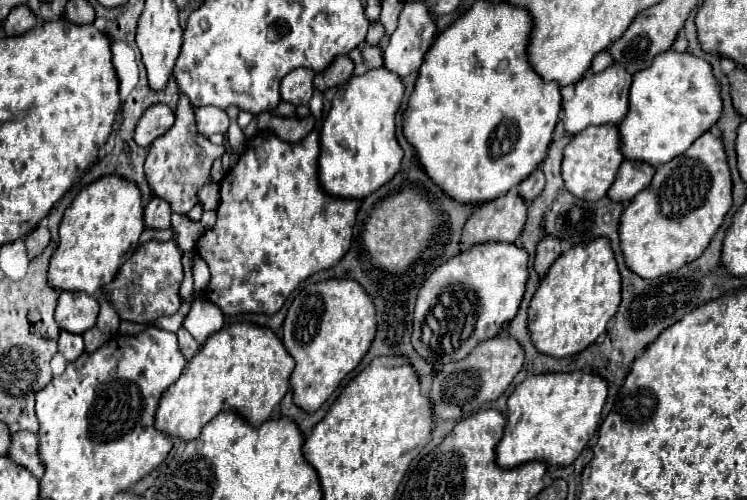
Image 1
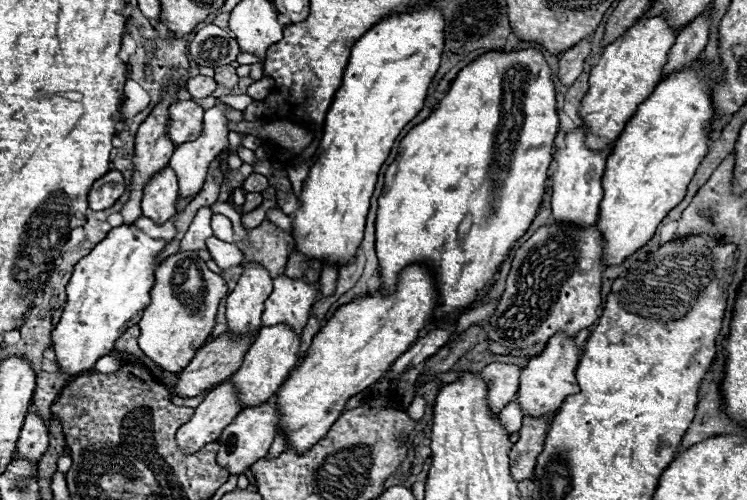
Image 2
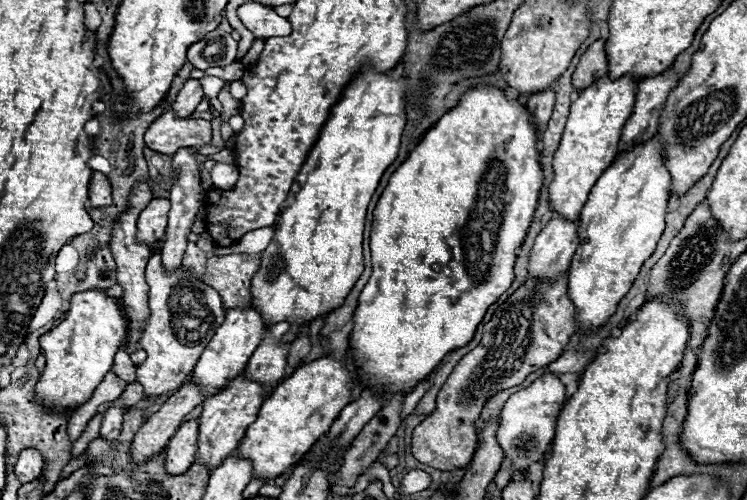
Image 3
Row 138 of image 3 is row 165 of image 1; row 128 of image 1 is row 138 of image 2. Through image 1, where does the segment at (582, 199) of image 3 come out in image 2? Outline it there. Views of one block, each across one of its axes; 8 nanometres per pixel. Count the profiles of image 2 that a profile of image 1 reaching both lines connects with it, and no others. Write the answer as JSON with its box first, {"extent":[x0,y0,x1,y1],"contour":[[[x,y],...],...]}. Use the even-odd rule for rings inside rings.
{"extent":[580,16,676,148],"contour":[[[654,16],[636,22],[630,30],[624,32],[624,36],[620,36],[604,50],[600,62],[590,72],[590,88],[580,104],[582,126],[588,128],[588,148],[604,148],[604,144],[614,144],[626,122],[660,82],[662,66],[666,64],[674,42],[676,32],[666,24],[664,16]]]}

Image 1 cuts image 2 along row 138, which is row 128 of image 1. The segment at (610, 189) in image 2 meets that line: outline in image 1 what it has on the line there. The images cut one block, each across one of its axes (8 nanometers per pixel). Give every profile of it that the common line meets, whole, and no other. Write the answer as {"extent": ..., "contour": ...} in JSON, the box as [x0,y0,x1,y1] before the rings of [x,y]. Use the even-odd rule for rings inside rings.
{"extent":[618,50,722,168],"contour":[[[674,50],[662,52],[654,62],[634,74],[630,86],[630,108],[618,124],[620,150],[626,160],[648,162],[654,168],[686,152],[692,142],[710,130],[722,114],[720,84],[706,60]]]}

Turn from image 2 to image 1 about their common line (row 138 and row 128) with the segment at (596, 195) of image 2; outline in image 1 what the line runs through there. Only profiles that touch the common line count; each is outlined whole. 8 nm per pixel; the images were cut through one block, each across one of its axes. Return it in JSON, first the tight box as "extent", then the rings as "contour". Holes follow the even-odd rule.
{"extent":[562,64,632,134],"contour":[[[612,64],[610,68],[598,72],[598,74],[588,74],[584,76],[574,90],[574,98],[568,100],[568,104],[562,104],[564,116],[562,124],[568,130],[568,134],[578,134],[590,124],[620,124],[622,118],[628,112],[628,90],[630,90],[632,76],[620,66]]]}

